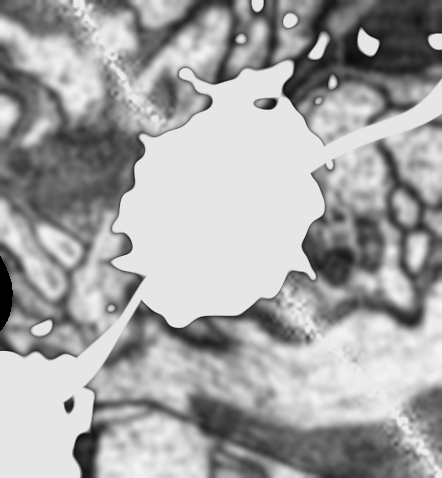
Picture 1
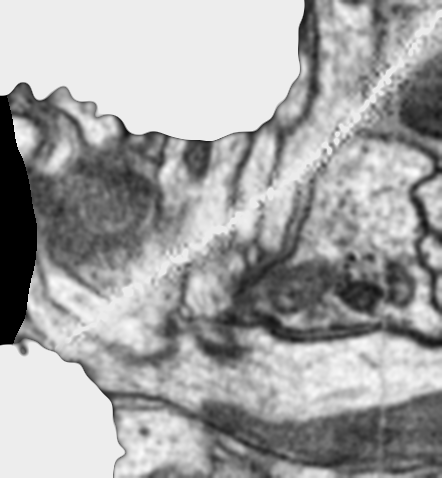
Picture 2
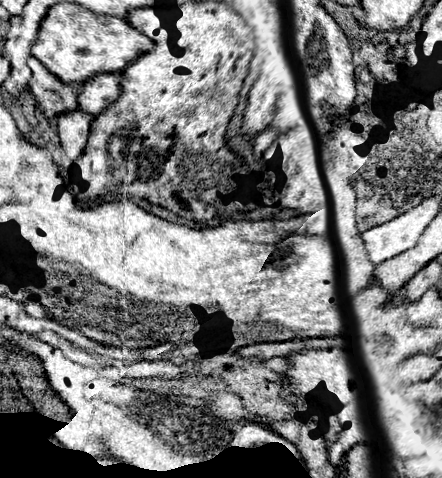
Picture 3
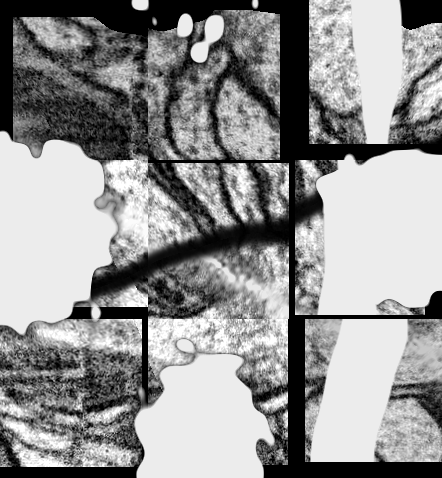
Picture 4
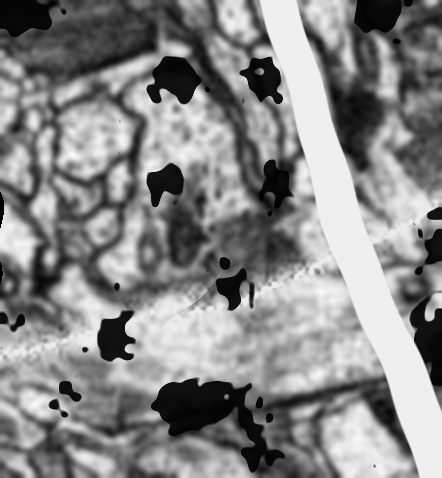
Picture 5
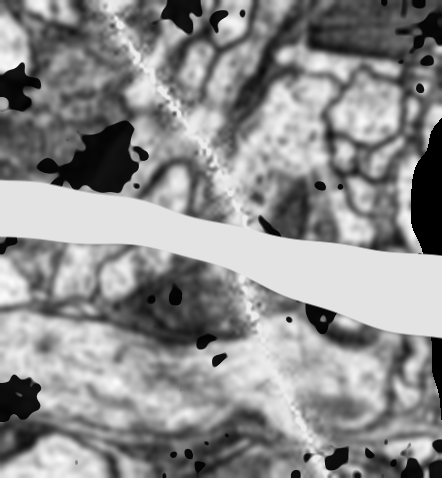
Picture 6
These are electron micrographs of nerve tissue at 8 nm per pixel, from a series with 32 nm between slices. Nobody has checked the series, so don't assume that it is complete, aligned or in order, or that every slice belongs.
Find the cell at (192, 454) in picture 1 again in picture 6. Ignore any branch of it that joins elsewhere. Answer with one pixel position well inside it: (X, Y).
(51, 477)

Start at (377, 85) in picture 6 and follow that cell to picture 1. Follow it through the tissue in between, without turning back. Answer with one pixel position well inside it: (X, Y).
(422, 153)

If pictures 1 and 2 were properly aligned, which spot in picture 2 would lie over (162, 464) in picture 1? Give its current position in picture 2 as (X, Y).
(165, 454)

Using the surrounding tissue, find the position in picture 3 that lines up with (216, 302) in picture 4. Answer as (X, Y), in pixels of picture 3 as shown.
(233, 225)

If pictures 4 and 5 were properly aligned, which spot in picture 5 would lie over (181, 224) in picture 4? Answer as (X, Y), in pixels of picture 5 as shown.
(211, 117)

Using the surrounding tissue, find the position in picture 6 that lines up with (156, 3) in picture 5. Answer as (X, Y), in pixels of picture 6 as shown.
(307, 7)

